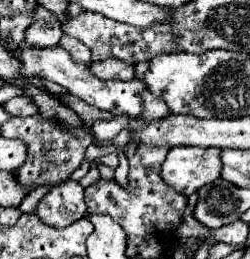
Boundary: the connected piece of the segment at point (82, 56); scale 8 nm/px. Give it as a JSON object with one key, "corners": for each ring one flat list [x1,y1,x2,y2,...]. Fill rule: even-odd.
{"corners":[[63,35,61,37,61,43,59,43,69,55,71,55,71,59,73,61,77,61,77,63,83,63,83,65,89,65,91,63,91,51,81,43,81,41,77,41,77,39,71,39,71,37,67,37,67,35]]}

